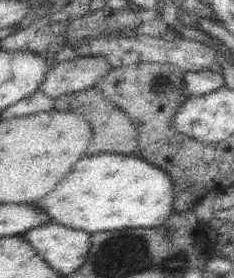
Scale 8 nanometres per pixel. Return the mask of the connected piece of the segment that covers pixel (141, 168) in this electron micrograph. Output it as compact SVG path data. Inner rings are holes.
M101 152L81 158L63 176L63 180L53 188L53 192L33 202L33 206L44 212L51 224L60 224L73 230L93 234L123 230L123 228L159 227L171 212L176 211L172 208L172 200L172 182L166 172L155 168L135 154L127 156L113 152Z

